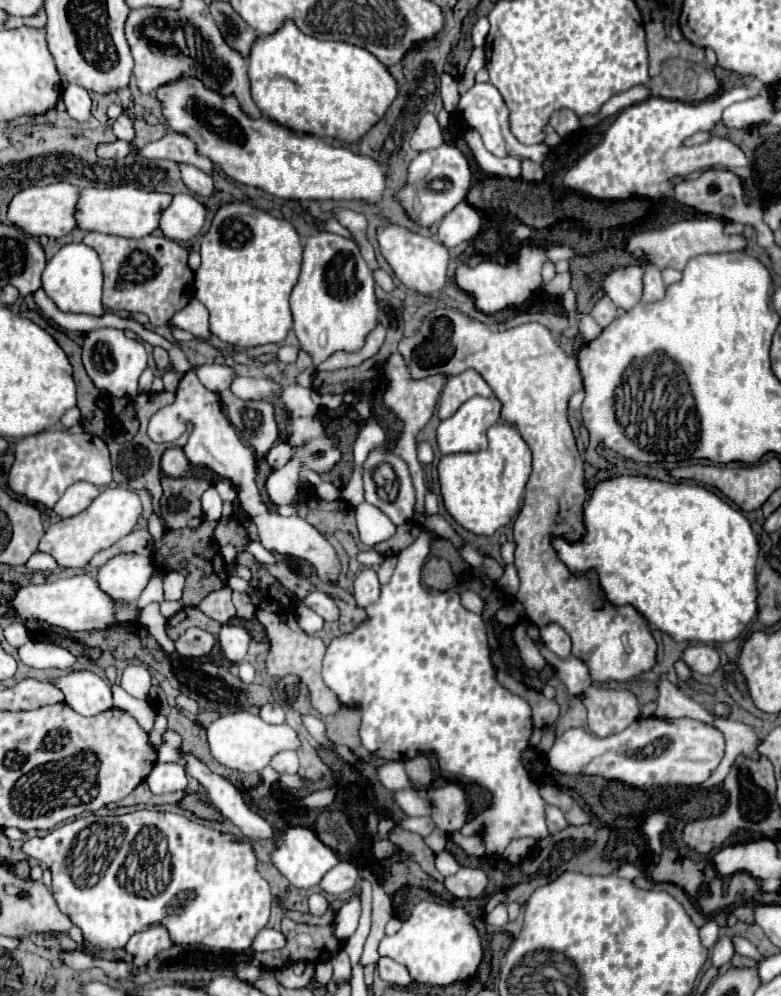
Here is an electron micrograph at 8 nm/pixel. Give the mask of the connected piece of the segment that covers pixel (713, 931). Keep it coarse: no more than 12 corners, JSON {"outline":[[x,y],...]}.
{"outline":[[715,921],[699,929],[701,943],[713,947],[719,937],[719,925]]}

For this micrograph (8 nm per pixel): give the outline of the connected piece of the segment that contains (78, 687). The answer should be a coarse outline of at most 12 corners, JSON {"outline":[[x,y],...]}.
{"outline":[[93,671],[57,679],[65,703],[93,717],[113,707],[109,683]]}

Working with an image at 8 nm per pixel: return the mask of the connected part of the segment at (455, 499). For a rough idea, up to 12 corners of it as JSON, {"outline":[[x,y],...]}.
{"outline":[[513,425],[437,465],[445,509],[493,535],[519,513],[531,451]]}

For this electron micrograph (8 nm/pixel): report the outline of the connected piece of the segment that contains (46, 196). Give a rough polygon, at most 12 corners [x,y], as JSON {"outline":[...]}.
{"outline":[[51,183],[19,191],[9,223],[33,237],[77,227],[79,187]]}

